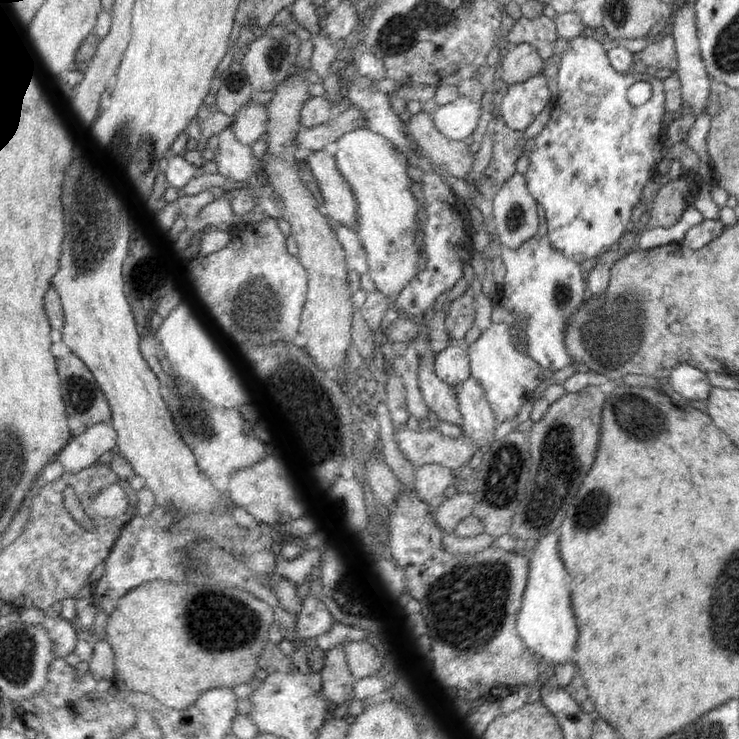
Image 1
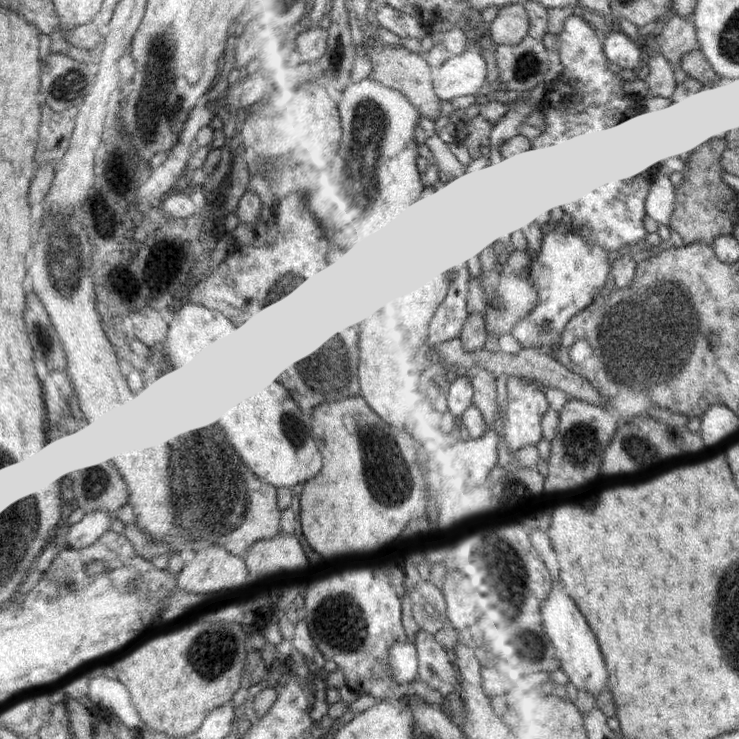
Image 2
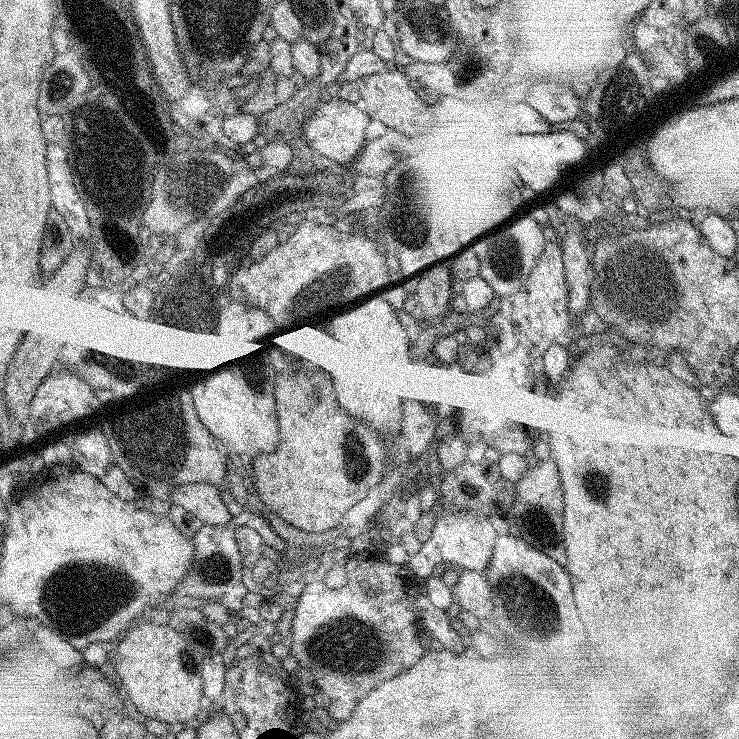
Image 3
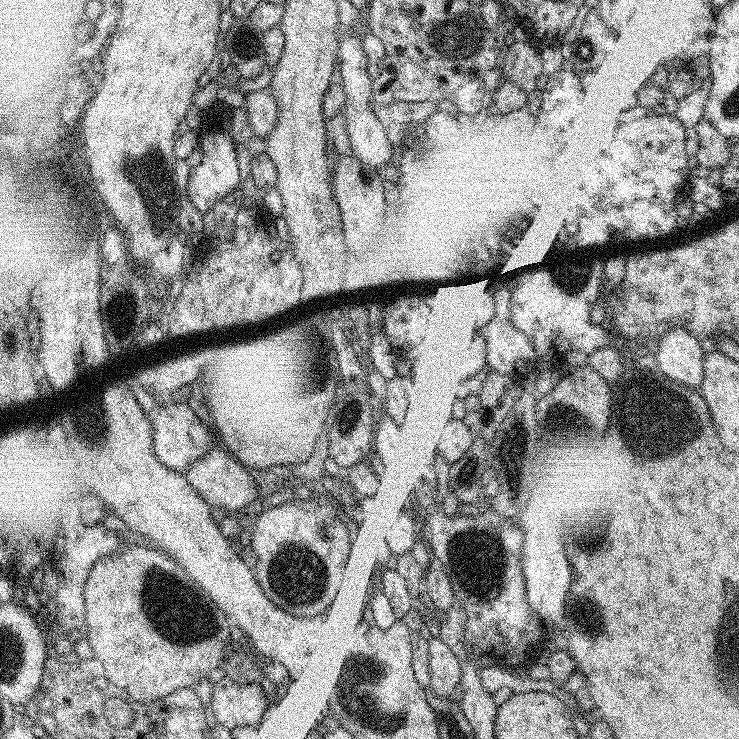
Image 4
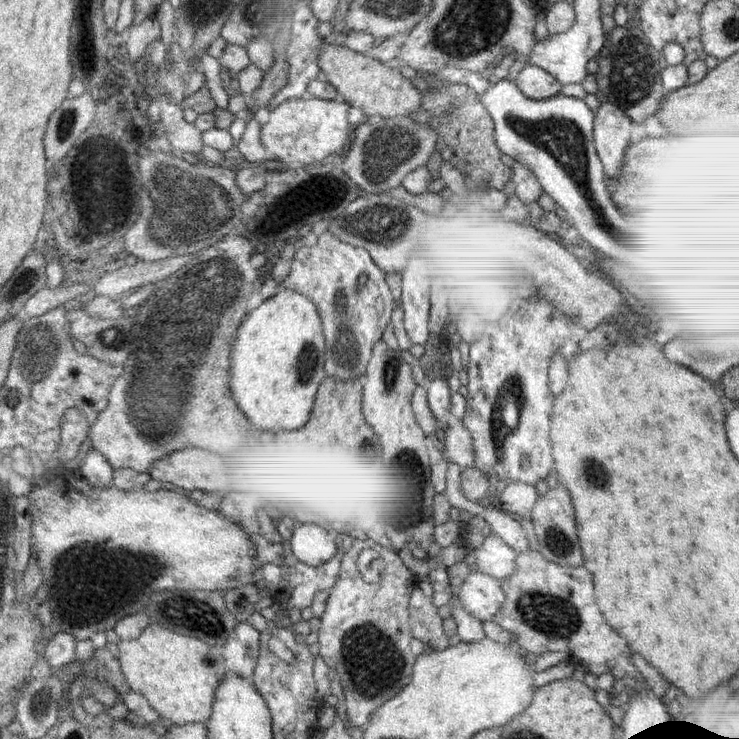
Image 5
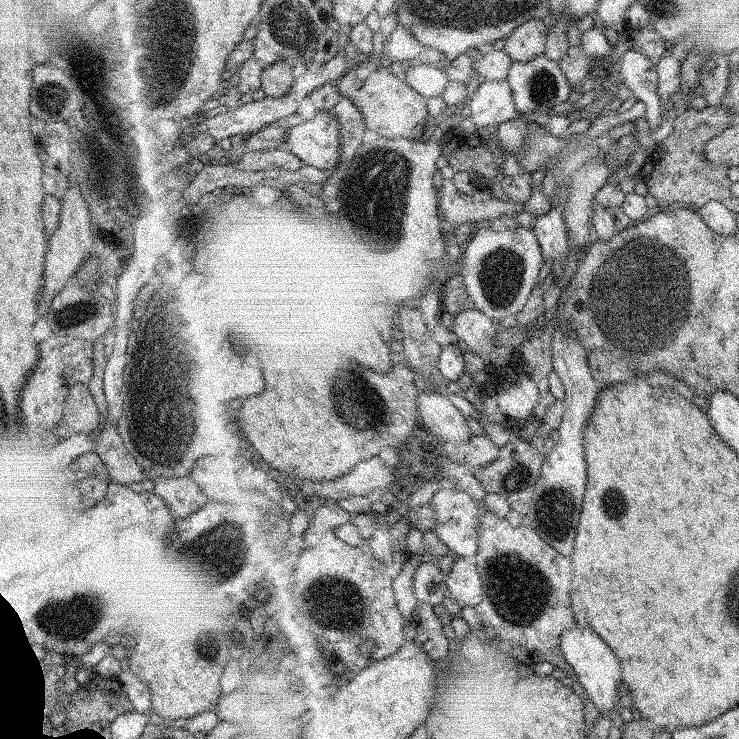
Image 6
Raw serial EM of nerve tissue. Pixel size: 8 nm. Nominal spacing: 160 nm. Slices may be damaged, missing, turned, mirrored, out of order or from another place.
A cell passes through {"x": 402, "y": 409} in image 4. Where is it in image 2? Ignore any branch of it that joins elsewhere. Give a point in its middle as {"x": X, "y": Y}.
{"x": 475, "y": 459}

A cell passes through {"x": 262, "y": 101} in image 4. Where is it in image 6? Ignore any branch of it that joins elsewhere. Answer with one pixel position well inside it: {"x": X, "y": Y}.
{"x": 277, "y": 79}

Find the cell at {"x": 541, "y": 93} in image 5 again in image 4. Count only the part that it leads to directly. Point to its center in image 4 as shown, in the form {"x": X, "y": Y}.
{"x": 442, "y": 130}

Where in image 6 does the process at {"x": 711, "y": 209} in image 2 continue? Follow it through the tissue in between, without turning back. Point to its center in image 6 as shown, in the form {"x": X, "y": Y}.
{"x": 677, "y": 174}

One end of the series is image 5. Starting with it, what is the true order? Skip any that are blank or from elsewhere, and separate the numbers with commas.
5, 3, 6, 2, 1, 4

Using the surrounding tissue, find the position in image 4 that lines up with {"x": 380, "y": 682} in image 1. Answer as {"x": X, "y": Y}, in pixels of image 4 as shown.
{"x": 345, "y": 693}

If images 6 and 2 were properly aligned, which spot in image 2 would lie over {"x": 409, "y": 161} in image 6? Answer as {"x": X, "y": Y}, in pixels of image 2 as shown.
{"x": 401, "y": 122}

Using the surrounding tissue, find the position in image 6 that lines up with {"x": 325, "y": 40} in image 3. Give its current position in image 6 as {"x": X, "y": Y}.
{"x": 298, "y": 46}

